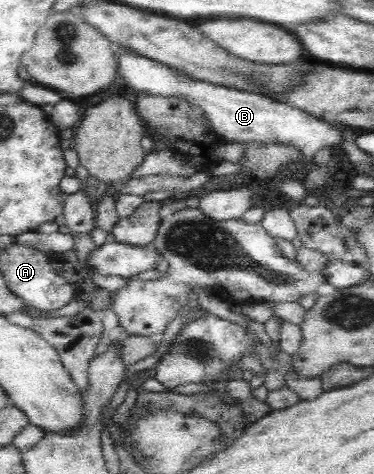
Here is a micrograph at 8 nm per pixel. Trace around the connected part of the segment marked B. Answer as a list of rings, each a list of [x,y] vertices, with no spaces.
[[[115,45],[113,48],[115,57],[117,57],[118,73],[127,88],[153,96],[181,97],[189,101],[208,117],[210,128],[217,135],[220,134],[229,141],[261,144],[283,143],[297,146],[305,156],[313,156],[317,150],[322,150],[327,146],[337,146],[343,142],[343,136],[337,128],[306,115],[299,109],[273,101],[269,97],[263,97],[257,92],[245,92],[192,78],[169,65],[131,52],[123,46]]]

